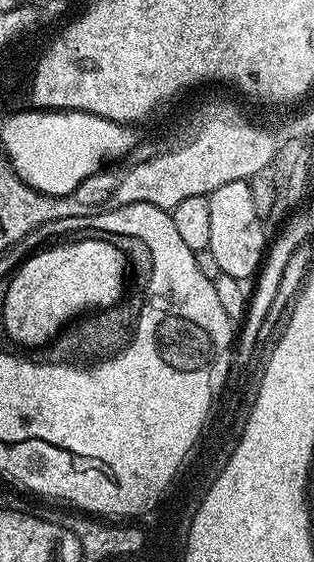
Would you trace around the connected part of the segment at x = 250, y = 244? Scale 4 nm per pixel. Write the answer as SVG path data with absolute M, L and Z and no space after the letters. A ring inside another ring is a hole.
M245 180L228 182L210 193L212 242L209 248L222 272L243 282L257 273L268 247L268 232L257 217L253 192Z

